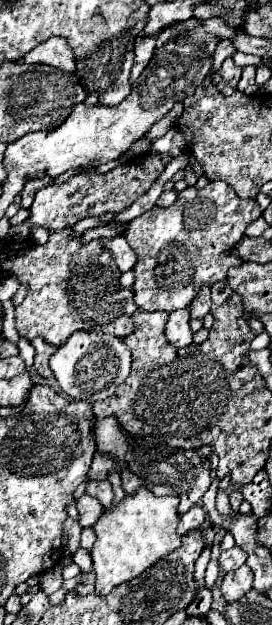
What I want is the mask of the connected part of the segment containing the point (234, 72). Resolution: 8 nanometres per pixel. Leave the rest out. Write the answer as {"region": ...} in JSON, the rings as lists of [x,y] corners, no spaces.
{"region":[[[227,58],[221,66],[219,72],[213,74],[213,84],[217,86],[217,90],[223,94],[223,96],[231,96],[237,88],[237,82],[241,78],[241,68],[233,64],[231,58]]]}

